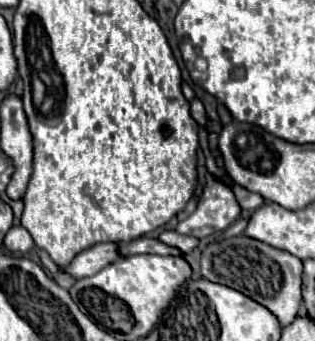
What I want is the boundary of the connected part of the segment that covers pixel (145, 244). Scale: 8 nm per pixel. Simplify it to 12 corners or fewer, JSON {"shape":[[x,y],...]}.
{"shape":[[151,237],[119,245],[121,255],[183,255],[177,247]]}

